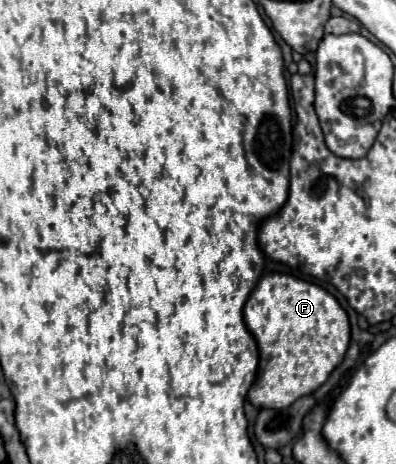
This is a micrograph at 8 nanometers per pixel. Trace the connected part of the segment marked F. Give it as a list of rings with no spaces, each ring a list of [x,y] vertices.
[[[265,274],[251,292],[243,314],[249,332],[257,340],[263,364],[247,396],[257,408],[281,410],[297,398],[313,394],[343,362],[349,348],[349,318],[335,296],[291,274]]]

